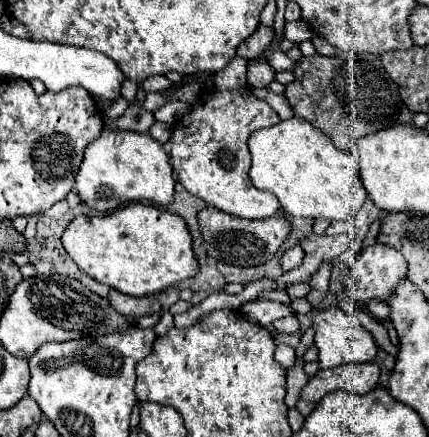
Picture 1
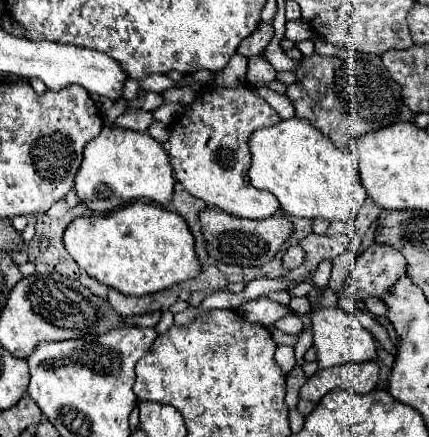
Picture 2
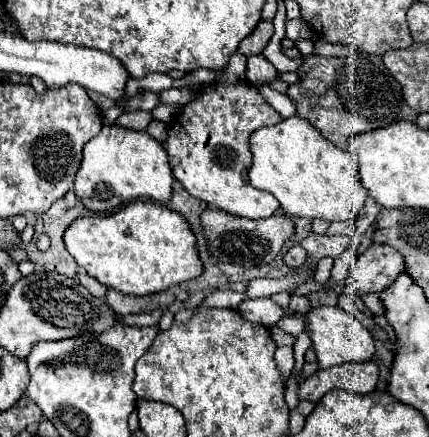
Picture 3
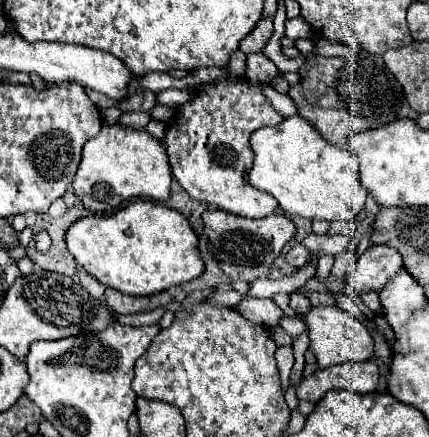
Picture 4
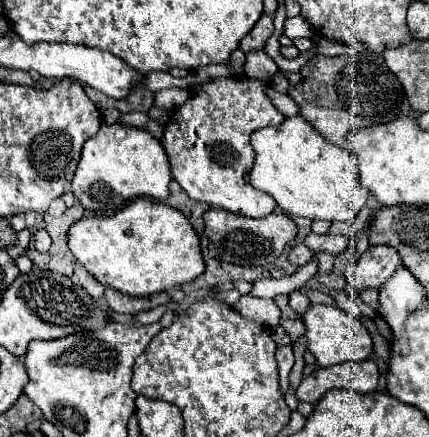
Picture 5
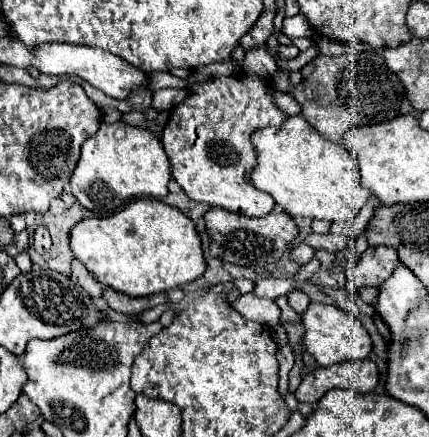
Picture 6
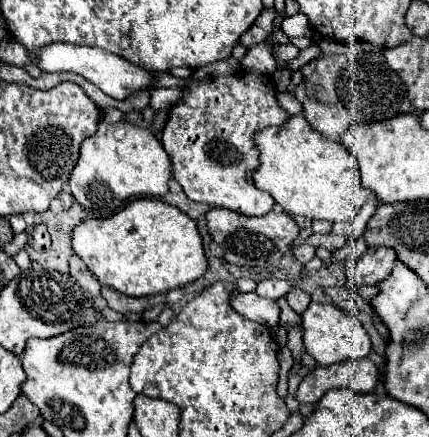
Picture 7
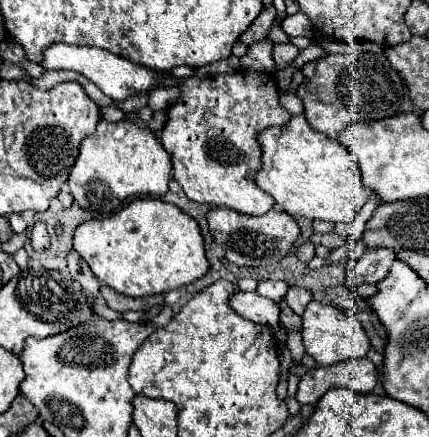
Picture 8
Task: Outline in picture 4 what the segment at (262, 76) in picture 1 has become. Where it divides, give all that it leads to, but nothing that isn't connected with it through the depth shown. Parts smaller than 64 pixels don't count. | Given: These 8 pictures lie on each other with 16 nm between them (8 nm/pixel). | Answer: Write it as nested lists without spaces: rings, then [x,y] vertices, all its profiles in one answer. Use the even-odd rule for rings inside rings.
[[[264,54],[248,56],[248,62],[246,62],[246,78],[250,82],[270,84],[276,78],[276,74],[278,74],[276,66]]]

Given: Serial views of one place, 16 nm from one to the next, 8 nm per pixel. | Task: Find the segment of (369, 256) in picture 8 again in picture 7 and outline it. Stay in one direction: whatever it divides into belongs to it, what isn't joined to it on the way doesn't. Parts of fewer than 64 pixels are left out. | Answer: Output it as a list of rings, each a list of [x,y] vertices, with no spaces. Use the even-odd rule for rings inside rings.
[[[386,246],[368,248],[356,260],[356,278],[354,278],[356,286],[378,286],[384,278],[388,278],[396,262],[398,262],[396,250]]]

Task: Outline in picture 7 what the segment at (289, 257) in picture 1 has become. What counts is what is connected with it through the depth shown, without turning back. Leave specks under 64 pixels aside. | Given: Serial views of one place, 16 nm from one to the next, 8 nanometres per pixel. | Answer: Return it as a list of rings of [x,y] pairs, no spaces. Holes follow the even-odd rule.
[[[300,244],[292,250],[292,256],[300,262],[300,264],[308,264],[314,258],[314,248],[310,244]]]

